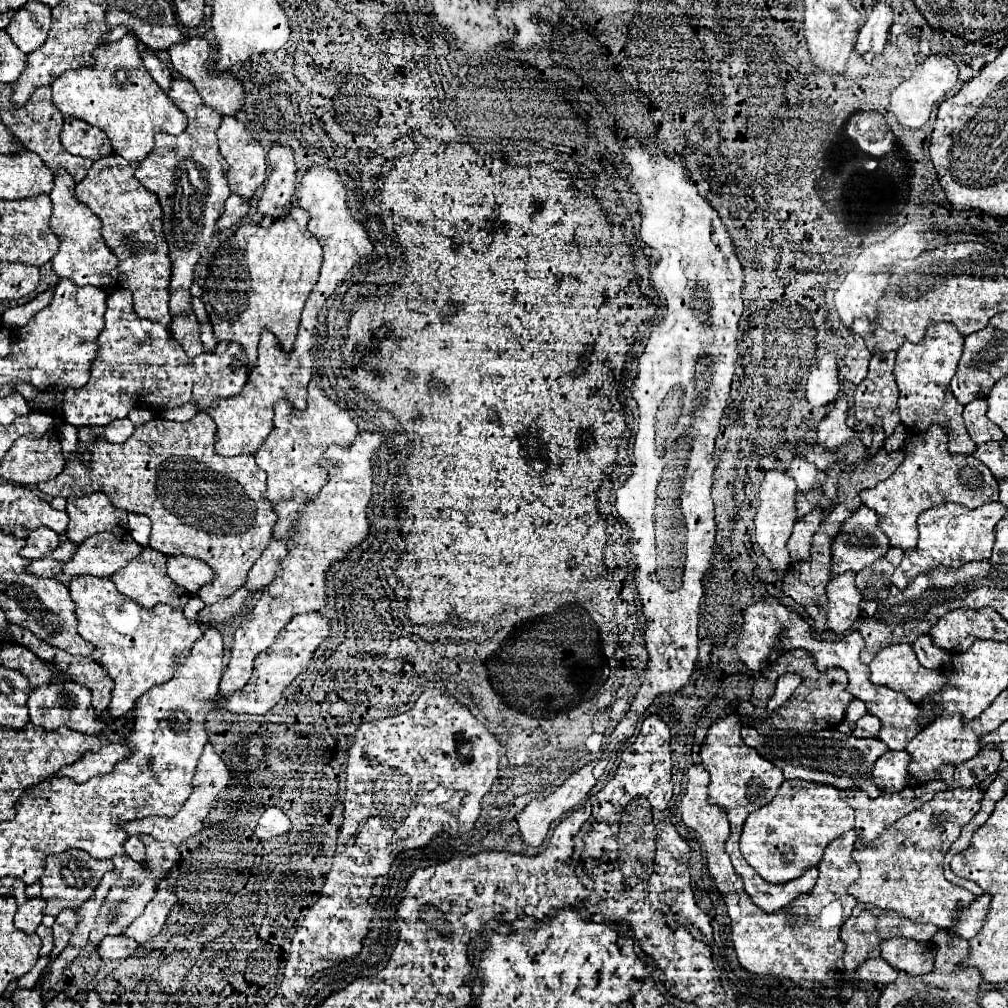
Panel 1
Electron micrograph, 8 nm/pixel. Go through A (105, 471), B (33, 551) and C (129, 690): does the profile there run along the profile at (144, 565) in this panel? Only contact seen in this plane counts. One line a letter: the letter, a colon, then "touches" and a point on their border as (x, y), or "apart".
A: touches (158, 551)
B: apart
C: touches (138, 602)

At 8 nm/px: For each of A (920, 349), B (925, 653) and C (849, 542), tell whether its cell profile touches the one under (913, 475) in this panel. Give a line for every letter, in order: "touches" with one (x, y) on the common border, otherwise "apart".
A: touches (947, 438)
B: apart
C: touches (877, 522)

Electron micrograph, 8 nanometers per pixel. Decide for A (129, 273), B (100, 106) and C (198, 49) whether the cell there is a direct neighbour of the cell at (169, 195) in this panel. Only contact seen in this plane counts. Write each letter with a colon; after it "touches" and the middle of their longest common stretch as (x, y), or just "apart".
A: touches (163, 235)
B: touches (167, 132)
C: touches (201, 96)

